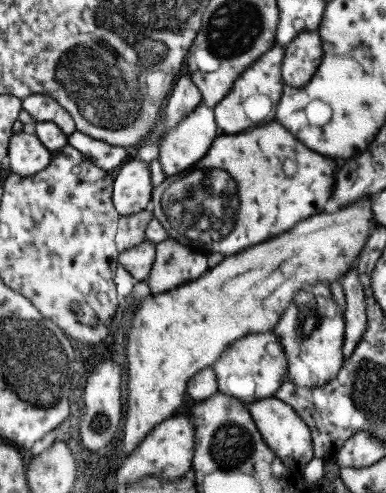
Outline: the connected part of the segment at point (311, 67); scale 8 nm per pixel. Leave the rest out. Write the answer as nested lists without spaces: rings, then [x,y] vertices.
[[[300,32],[286,44],[280,75],[287,86],[300,88],[314,76],[322,55],[322,40],[316,32]]]

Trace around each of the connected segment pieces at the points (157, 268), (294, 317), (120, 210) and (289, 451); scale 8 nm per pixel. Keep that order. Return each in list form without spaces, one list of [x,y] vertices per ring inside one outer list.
[[[167,237],[155,243],[154,261],[145,282],[150,294],[159,294],[201,276],[205,270],[205,256]]]
[[[316,282],[296,292],[271,330],[287,359],[287,381],[291,385],[305,389],[321,387],[333,381],[341,369],[344,320],[328,286],[326,282]]]
[[[139,159],[122,163],[111,186],[111,202],[119,216],[142,211],[151,196],[148,163]]]
[[[267,397],[252,401],[247,404],[247,410],[253,420],[254,426],[259,431],[263,442],[273,451],[273,454],[291,471],[303,470],[312,459],[312,440],[310,430],[301,421],[301,418],[277,397]]]

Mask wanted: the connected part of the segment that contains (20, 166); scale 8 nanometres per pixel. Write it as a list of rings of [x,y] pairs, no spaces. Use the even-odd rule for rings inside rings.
[[[30,129],[14,132],[8,140],[6,171],[18,176],[31,176],[43,170],[53,152],[47,150]]]

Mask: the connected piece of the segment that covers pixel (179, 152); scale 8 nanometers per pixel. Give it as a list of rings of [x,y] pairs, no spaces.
[[[200,103],[189,114],[186,114],[168,134],[162,136],[159,155],[157,155],[162,171],[171,176],[185,170],[185,168],[195,166],[199,159],[205,157],[205,153],[218,134],[219,130],[214,121],[214,112],[208,106]]]

